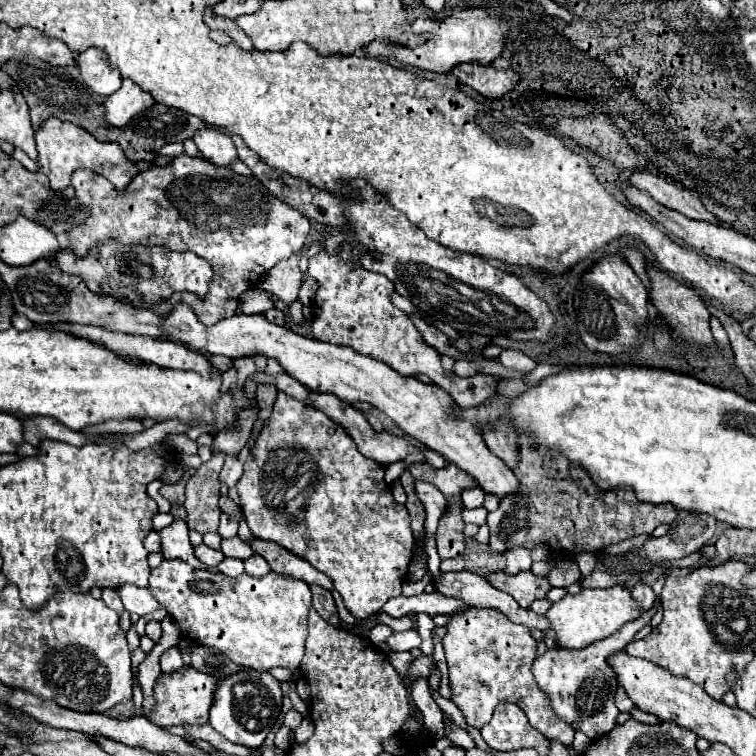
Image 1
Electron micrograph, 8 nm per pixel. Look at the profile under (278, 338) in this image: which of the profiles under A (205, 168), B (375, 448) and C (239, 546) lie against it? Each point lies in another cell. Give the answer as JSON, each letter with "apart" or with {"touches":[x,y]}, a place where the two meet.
{"A":{"touches":[196,315]},"B":{"touches":[334,395]},"C":"apart"}

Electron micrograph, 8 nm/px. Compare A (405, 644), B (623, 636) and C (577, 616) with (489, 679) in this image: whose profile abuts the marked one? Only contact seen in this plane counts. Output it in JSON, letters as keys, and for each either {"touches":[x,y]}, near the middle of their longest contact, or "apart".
{"A":"apart","B":{"touches":[547,698]},"C":"apart"}

